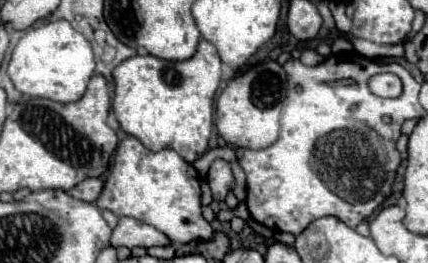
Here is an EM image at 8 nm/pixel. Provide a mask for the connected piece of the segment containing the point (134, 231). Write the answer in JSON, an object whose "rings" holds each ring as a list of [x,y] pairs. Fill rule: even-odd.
{"rings":[[[120,217],[118,219],[118,225],[112,233],[112,239],[110,239],[112,247],[120,247],[120,245],[126,245],[126,247],[154,247],[154,245],[170,245],[168,237],[164,233],[160,233],[158,229],[154,229],[152,225],[146,225],[138,219],[132,219],[132,217]]]}

